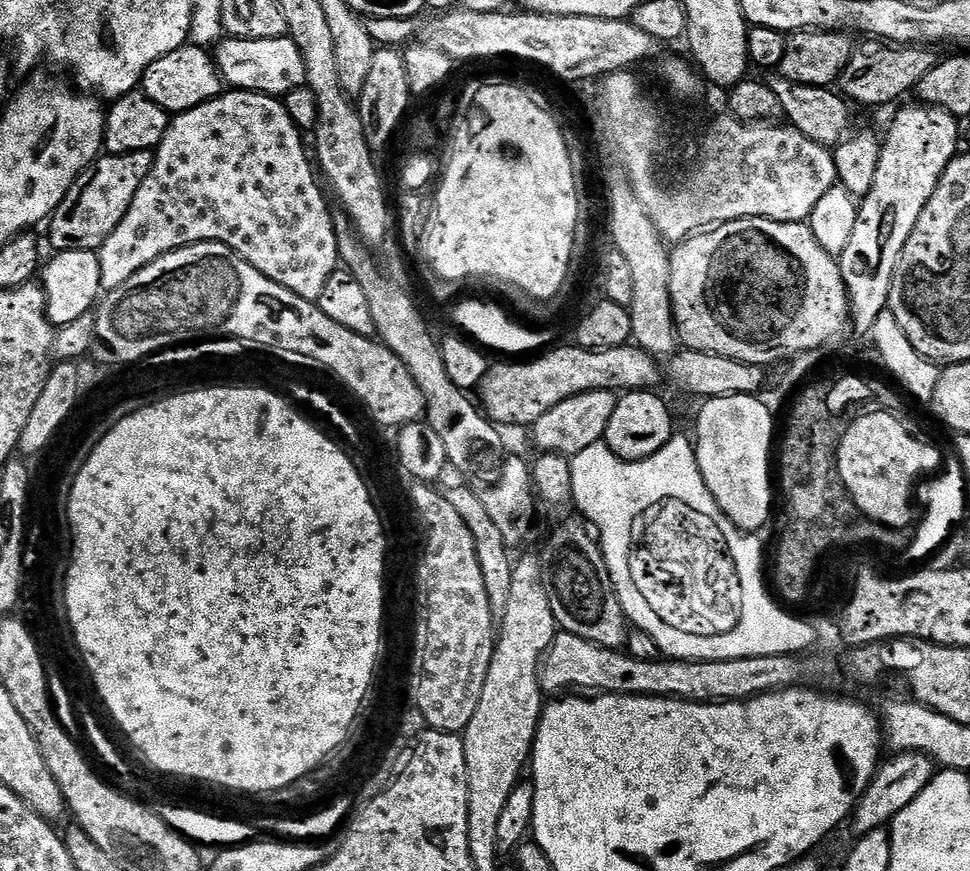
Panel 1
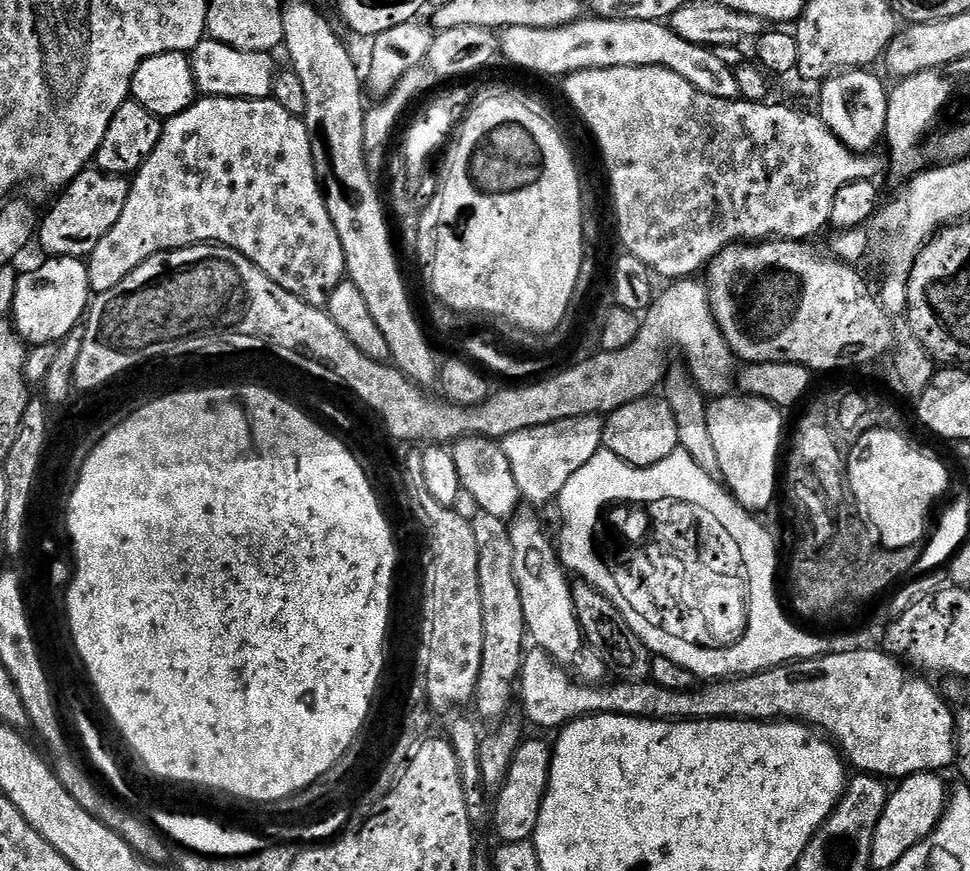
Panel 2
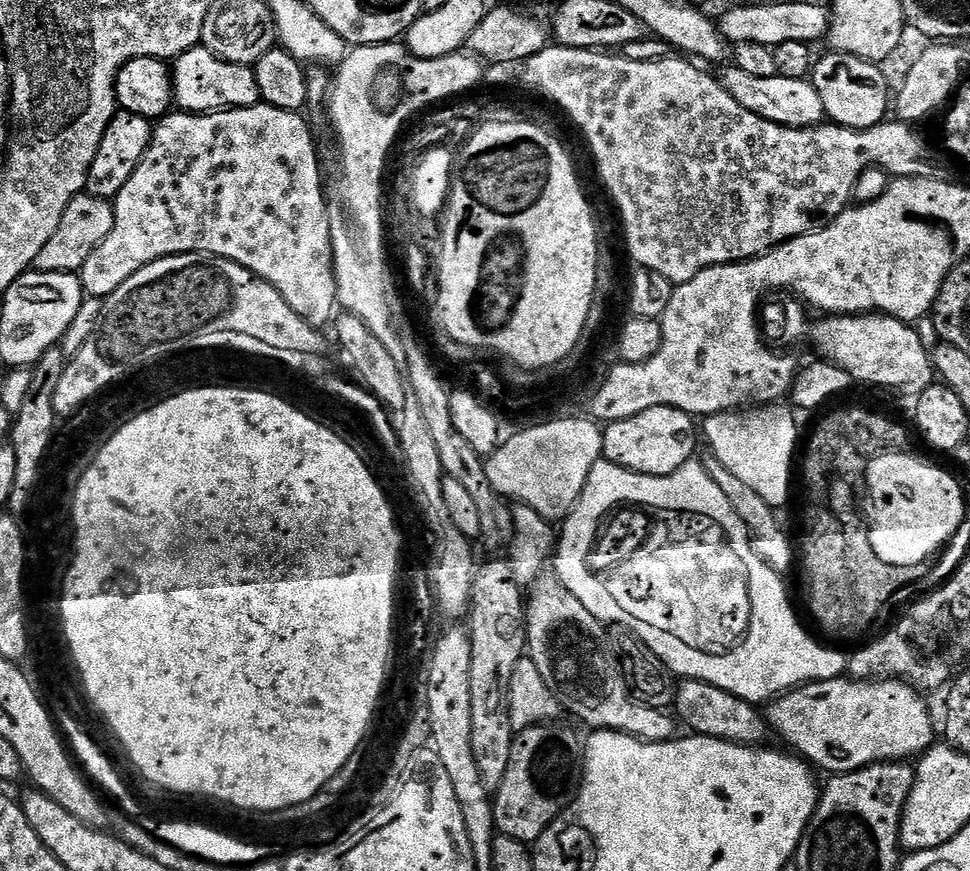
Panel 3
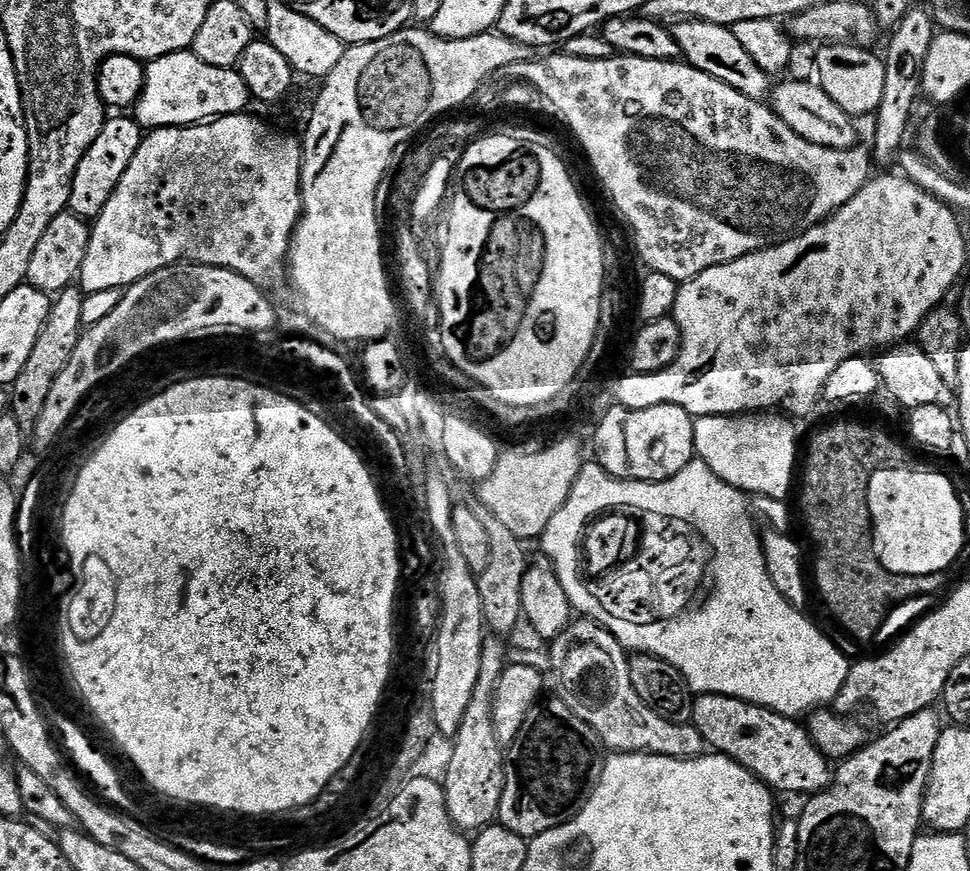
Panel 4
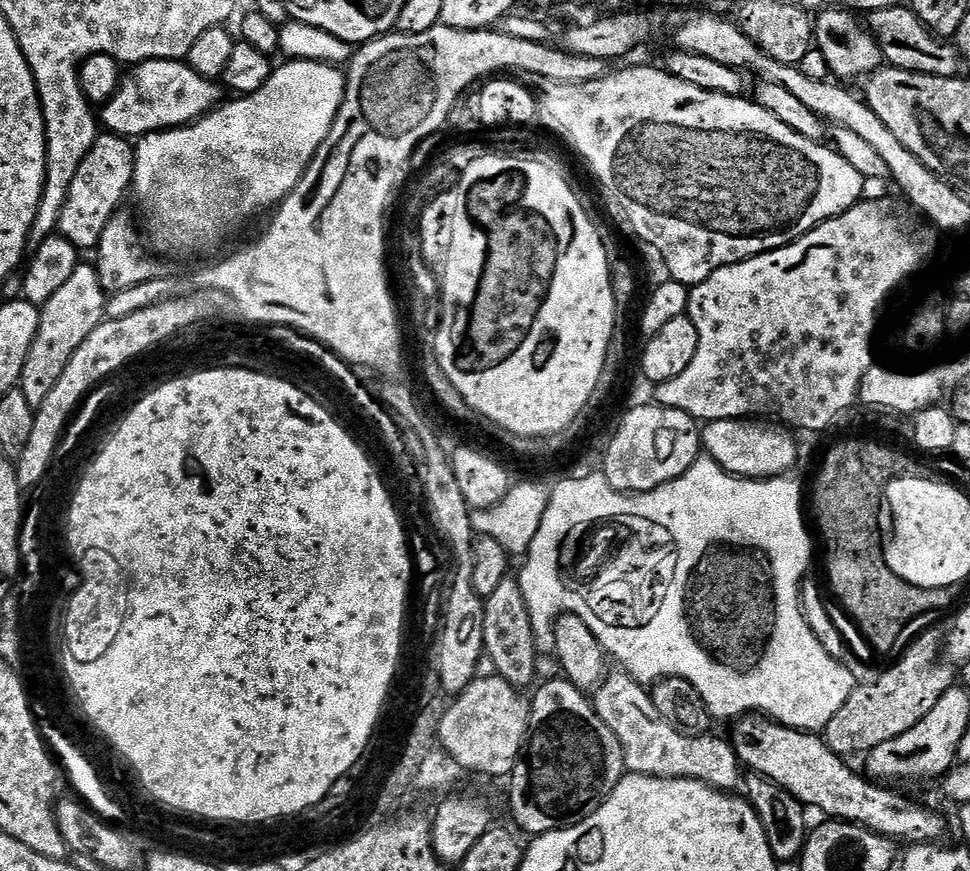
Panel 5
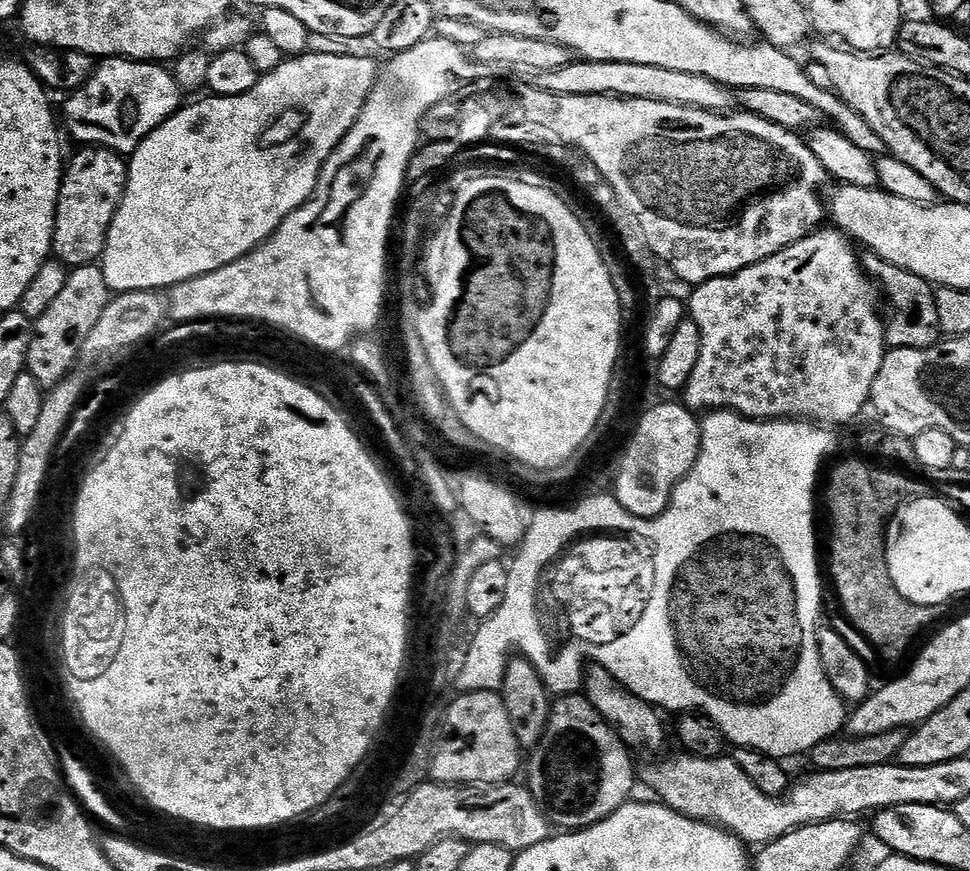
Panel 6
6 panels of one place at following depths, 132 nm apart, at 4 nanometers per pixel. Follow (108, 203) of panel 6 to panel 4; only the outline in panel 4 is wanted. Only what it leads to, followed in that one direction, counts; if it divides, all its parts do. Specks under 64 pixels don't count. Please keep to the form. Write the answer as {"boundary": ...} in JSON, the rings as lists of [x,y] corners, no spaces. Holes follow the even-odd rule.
{"boundary":[[[131,115],[113,116],[116,116],[113,120],[112,117],[105,119],[98,138],[94,138],[94,146],[82,154],[82,162],[78,162],[78,170],[74,170],[68,206],[75,216],[82,216],[89,222],[95,221],[106,202],[110,202],[110,194],[114,194],[118,182],[122,182],[122,174],[126,174],[126,166],[130,166],[134,154],[138,154],[142,139],[142,129]]]}

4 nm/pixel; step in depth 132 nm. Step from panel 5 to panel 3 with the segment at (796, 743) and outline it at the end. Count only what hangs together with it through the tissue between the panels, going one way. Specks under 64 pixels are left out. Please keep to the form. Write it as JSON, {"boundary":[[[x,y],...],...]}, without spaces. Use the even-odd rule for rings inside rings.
{"boundary":[[[701,680],[679,681],[674,692],[674,709],[679,723],[684,724],[685,729],[691,730],[698,736],[709,736],[719,740],[732,740],[735,744],[750,744],[760,746],[770,736],[768,721],[758,713],[757,705],[750,704],[746,700],[740,700],[734,694],[722,690],[713,684],[707,684]]]}

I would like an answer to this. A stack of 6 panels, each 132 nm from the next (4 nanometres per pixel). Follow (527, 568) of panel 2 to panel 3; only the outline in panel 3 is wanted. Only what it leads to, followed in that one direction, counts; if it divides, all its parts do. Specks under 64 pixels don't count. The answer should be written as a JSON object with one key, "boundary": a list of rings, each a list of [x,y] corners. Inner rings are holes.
{"boundary":[[[545,574],[536,581],[526,600],[526,619],[527,655],[538,666],[542,678],[546,678],[546,686],[550,686],[550,690],[559,696],[565,713],[573,712],[582,723],[589,724],[589,729],[625,732],[627,736],[637,736],[639,740],[660,742],[677,735],[678,724],[671,715],[664,716],[668,714],[633,696],[628,679],[624,677],[624,665],[620,663],[617,645],[615,648],[608,637],[609,629],[598,618],[594,618],[594,614],[590,614],[590,610],[586,610],[586,606],[582,606],[574,594],[570,594],[570,590],[566,590],[555,574]]]}

